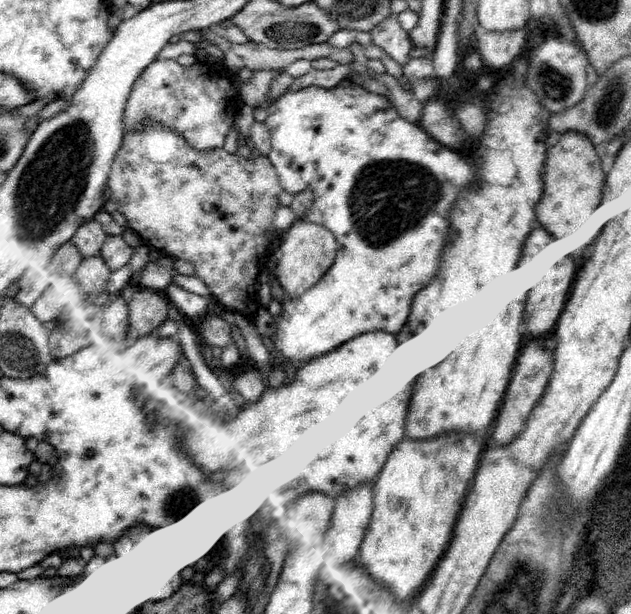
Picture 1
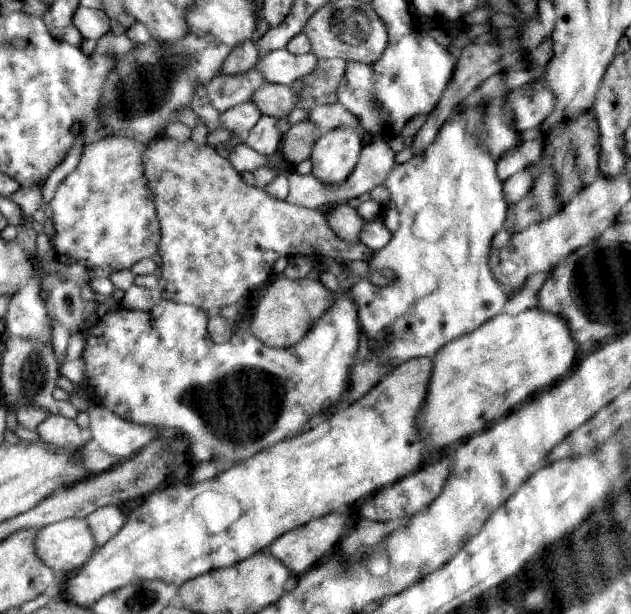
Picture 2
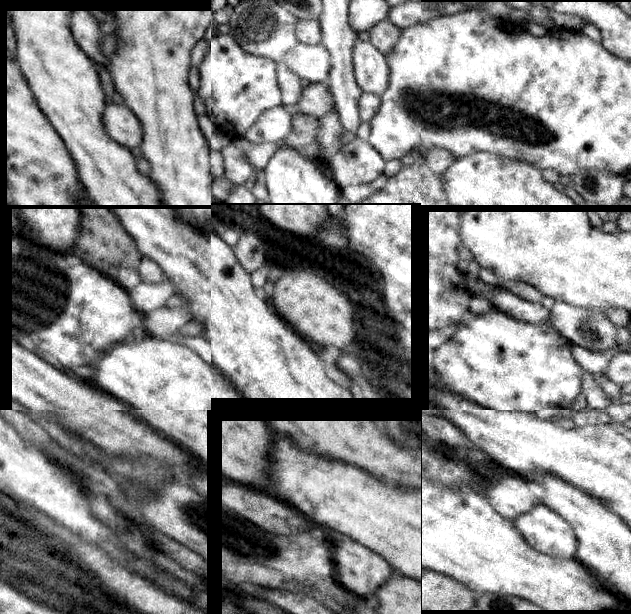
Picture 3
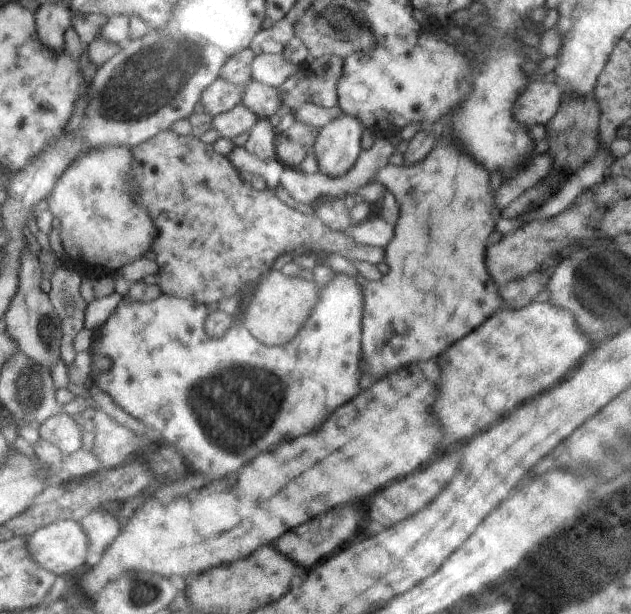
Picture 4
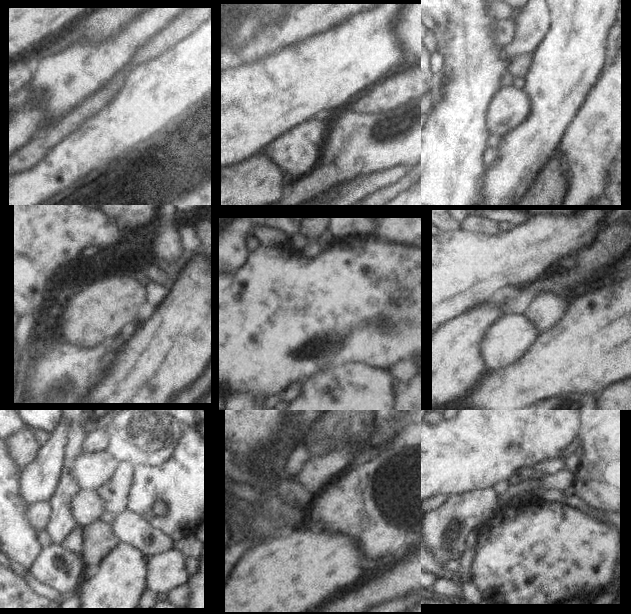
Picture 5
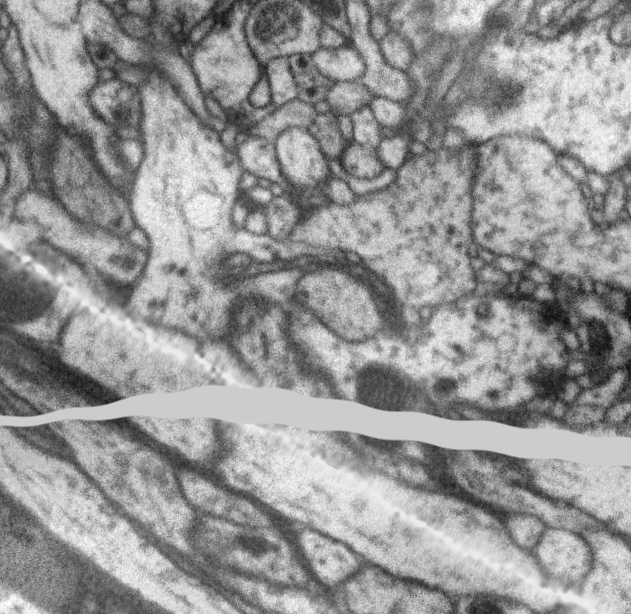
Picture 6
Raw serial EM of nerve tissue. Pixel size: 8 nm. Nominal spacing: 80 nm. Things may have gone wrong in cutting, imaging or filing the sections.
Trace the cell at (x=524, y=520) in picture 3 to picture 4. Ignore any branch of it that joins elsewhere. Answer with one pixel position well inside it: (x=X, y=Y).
(x=61, y=547)

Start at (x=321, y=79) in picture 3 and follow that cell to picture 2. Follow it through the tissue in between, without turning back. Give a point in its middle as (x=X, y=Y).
(x=280, y=67)

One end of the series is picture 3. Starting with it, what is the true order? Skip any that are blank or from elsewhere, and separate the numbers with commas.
3, 5, 6, 2, 4, 1

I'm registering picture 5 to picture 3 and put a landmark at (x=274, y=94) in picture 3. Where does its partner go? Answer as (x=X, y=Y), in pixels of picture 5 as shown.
(x=138, y=499)

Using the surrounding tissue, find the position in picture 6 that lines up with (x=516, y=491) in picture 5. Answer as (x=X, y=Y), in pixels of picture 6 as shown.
(x=529, y=285)

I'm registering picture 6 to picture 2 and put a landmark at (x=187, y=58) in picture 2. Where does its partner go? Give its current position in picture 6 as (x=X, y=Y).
(x=449, y=54)

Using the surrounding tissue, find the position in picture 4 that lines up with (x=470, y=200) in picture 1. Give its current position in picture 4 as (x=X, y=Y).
(x=248, y=482)

